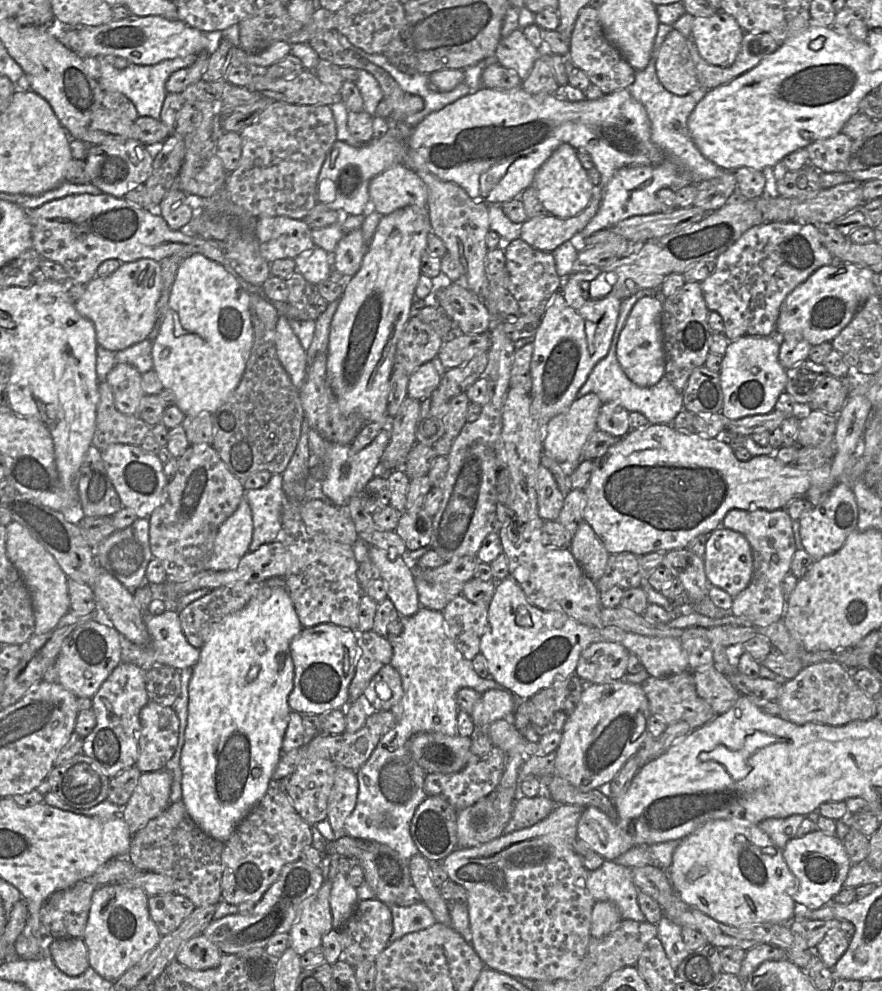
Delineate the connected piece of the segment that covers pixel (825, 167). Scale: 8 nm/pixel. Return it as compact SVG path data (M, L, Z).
M843 133L815 141L805 149L808 163L820 172L848 173L853 140Z

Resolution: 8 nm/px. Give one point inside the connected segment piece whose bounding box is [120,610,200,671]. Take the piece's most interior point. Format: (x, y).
(167, 645)

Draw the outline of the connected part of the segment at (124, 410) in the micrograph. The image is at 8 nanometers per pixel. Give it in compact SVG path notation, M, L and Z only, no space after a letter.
M116 363L105 381L112 388L116 409L122 414L135 414L145 395L141 387L141 374L129 364Z

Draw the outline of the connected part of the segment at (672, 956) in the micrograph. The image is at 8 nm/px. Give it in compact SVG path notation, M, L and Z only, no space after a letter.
M663 916L657 923L657 938L661 941L665 953L674 970L690 954L683 942L682 927Z

